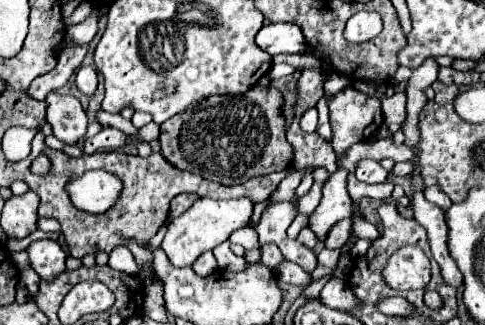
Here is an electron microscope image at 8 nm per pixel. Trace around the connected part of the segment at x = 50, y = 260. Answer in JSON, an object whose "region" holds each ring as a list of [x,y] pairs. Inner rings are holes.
{"region":[[[38,239],[28,245],[28,257],[32,269],[46,281],[54,279],[58,273],[64,271],[66,253],[62,247],[52,239]]]}

